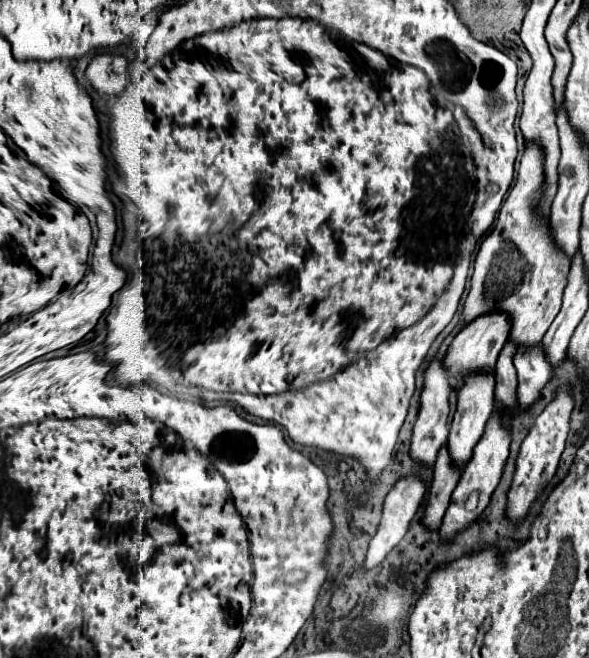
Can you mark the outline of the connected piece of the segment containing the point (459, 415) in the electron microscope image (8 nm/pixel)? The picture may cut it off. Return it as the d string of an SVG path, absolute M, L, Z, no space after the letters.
M467 376L463 388L459 390L459 400L457 400L457 412L451 424L451 434L449 434L449 456L451 456L451 464L455 468L465 468L467 462L473 456L473 448L477 446L477 442L481 440L483 432L485 432L485 424L493 414L495 408L495 400L493 400L493 390L495 390L495 378L493 376Z

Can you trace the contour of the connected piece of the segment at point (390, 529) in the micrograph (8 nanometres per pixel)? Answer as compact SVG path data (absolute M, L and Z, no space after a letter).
M417 476L401 478L393 486L393 490L385 498L379 530L369 542L363 570L379 566L385 560L385 556L399 544L423 500L423 494L425 494L425 484Z

